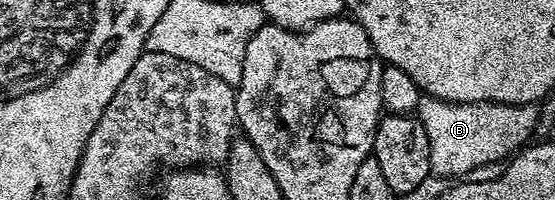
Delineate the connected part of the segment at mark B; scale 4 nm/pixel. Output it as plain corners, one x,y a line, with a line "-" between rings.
424,95
414,116
422,123
430,142
433,174
443,179
464,179
478,167
507,162
525,148
536,132
538,109
535,104
503,105
493,101
450,103

